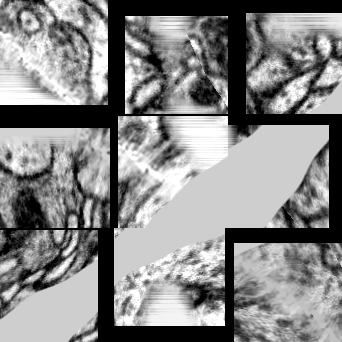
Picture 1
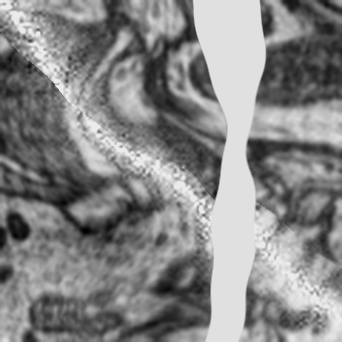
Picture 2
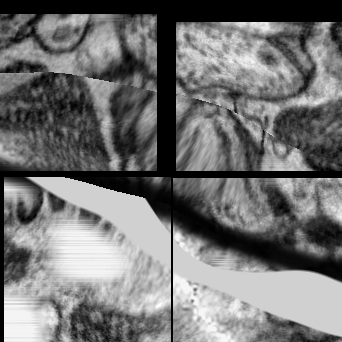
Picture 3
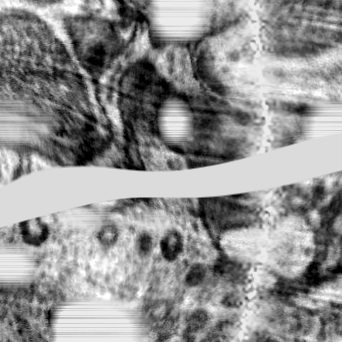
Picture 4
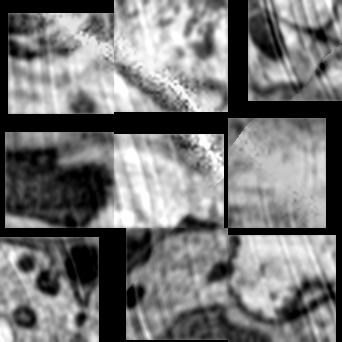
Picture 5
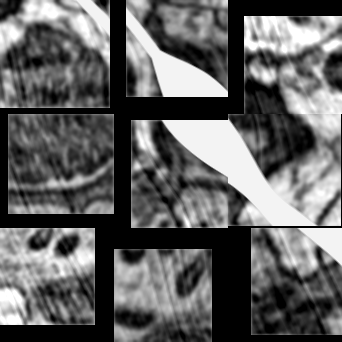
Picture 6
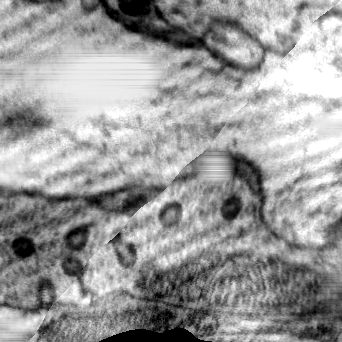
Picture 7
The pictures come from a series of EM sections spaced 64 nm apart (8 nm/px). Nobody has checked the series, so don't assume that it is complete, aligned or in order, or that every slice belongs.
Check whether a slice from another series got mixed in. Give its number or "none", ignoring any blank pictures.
1

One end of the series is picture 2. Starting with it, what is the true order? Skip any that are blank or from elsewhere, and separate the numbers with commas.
2, 4, 3, 6, 5, 7

